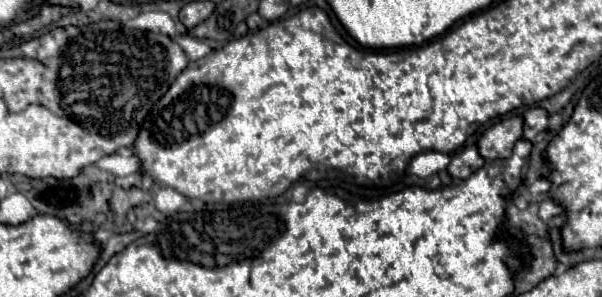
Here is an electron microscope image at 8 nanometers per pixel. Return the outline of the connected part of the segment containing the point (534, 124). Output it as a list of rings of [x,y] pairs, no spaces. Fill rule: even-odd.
[[[543,108],[525,110],[523,120],[525,120],[525,126],[523,126],[523,138],[525,140],[533,140],[533,136],[547,130],[547,126],[549,126],[549,114]]]

